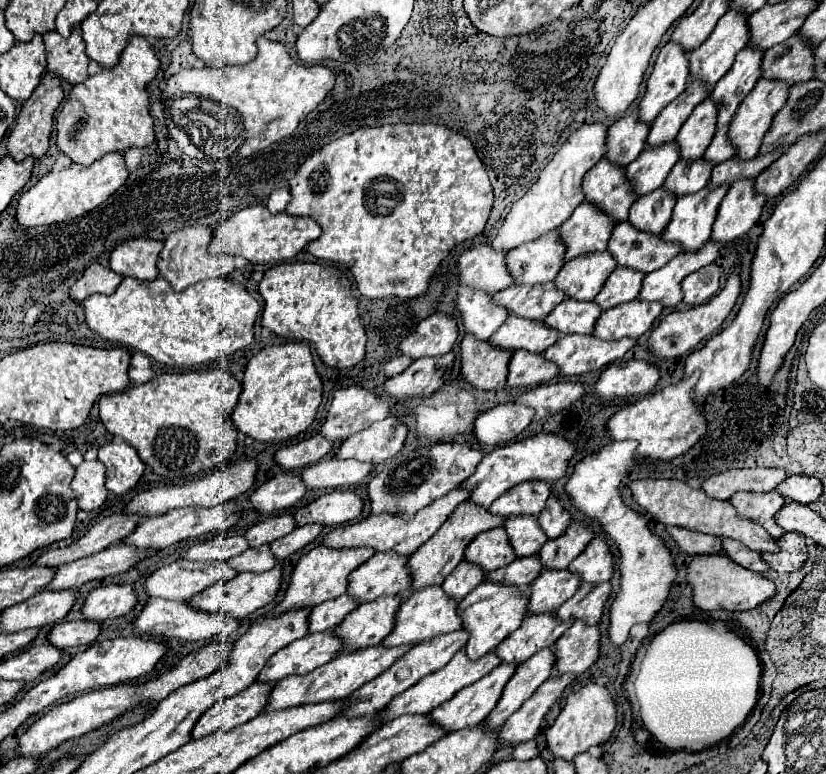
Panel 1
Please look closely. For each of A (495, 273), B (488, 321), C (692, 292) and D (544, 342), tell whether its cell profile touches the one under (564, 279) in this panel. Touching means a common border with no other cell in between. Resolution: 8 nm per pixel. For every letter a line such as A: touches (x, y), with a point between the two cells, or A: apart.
A: apart
B: apart
C: apart
D: apart

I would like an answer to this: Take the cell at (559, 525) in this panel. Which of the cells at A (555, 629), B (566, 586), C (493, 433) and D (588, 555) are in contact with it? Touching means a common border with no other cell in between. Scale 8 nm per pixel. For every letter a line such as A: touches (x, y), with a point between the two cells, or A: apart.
A: apart
B: apart
C: apart
D: apart

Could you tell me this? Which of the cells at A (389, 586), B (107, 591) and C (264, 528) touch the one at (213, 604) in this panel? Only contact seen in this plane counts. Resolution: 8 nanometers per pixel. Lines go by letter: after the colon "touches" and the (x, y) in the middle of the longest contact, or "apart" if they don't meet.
A: apart
B: apart
C: apart

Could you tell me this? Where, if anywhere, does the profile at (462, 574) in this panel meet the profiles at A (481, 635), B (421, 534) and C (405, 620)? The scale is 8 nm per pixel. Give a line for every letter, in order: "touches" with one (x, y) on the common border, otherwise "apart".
A: touches (471, 591)
B: apart
C: touches (447, 594)

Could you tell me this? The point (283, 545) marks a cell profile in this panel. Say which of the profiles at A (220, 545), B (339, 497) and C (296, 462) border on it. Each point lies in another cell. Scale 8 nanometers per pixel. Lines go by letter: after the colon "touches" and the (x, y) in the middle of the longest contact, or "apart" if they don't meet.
A: apart
B: touches (311, 523)
C: apart

